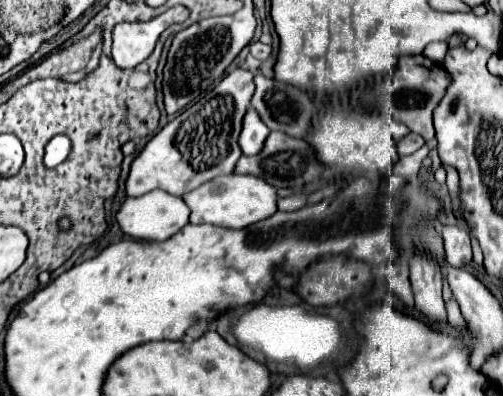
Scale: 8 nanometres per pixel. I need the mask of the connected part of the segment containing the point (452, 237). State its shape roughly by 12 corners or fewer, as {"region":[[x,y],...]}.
{"region":[[462,226],[442,228],[446,260],[472,262],[470,236]]}

